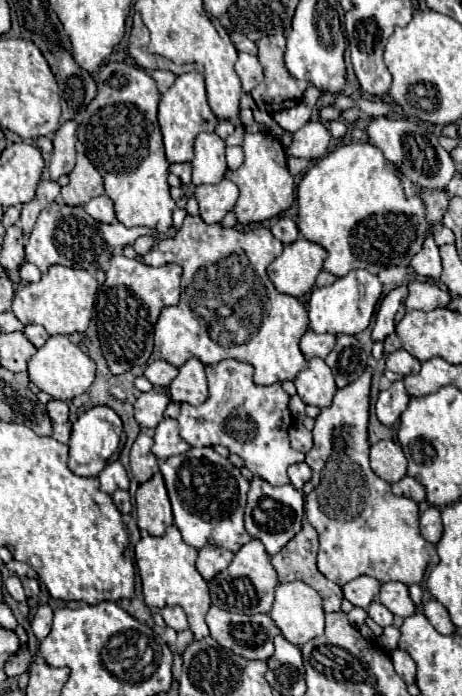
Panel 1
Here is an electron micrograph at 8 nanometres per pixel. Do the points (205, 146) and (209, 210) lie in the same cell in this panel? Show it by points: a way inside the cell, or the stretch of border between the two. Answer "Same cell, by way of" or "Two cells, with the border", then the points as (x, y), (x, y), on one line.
Two cells, with the border (196, 186), (205, 184), (215, 185), (216, 183), (220, 183), (220, 181), (222, 181), (222, 179), (225, 178)

